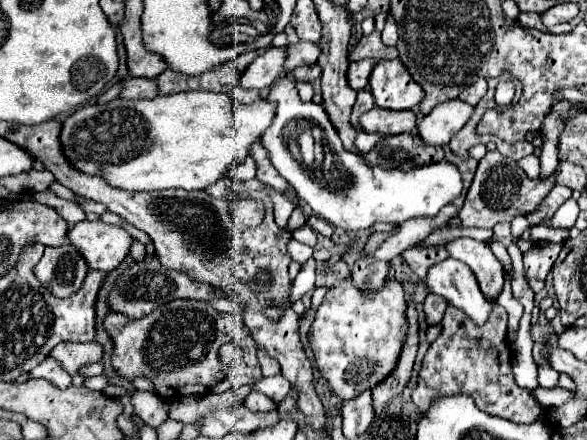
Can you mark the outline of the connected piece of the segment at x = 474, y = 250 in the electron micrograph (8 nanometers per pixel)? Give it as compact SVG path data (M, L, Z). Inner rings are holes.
M467 237L447 243L445 247L449 249L451 257L455 257L471 267L471 271L475 273L477 283L481 287L481 293L487 299L495 301L503 289L505 275L503 275L503 265L497 261L491 247L483 241L475 241L475 239L467 239Z

